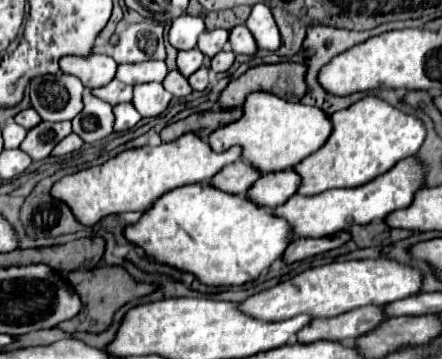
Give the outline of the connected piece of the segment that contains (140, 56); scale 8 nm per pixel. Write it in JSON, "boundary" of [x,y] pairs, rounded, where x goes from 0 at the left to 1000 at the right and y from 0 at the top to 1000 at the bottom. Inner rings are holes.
{"boundary":[[[317,61],[294,67],[281,89],[271,89],[262,123],[213,128],[208,145],[240,150],[258,162],[267,178],[285,173],[326,173],[326,167],[371,167],[371,106],[367,67],[353,61]]]}

